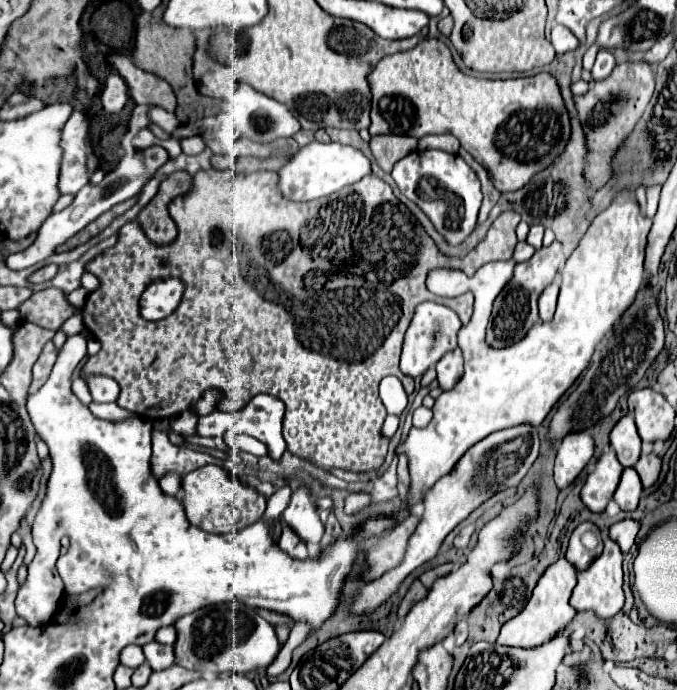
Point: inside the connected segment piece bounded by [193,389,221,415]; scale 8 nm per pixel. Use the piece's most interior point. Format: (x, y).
(206, 404)

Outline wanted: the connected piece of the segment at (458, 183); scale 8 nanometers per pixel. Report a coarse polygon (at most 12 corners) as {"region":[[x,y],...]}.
{"region":[[413,151],[391,175],[451,245],[469,237],[481,183],[463,157]]}

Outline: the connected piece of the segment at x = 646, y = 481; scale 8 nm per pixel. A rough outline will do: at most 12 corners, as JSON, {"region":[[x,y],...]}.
{"region":[[653,453],[641,455],[635,465],[643,489],[659,477],[661,459]]}

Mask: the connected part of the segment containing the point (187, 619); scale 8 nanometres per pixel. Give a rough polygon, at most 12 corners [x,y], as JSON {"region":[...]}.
{"region":[[239,603],[175,623],[177,665],[249,673],[279,653],[275,629]]}

